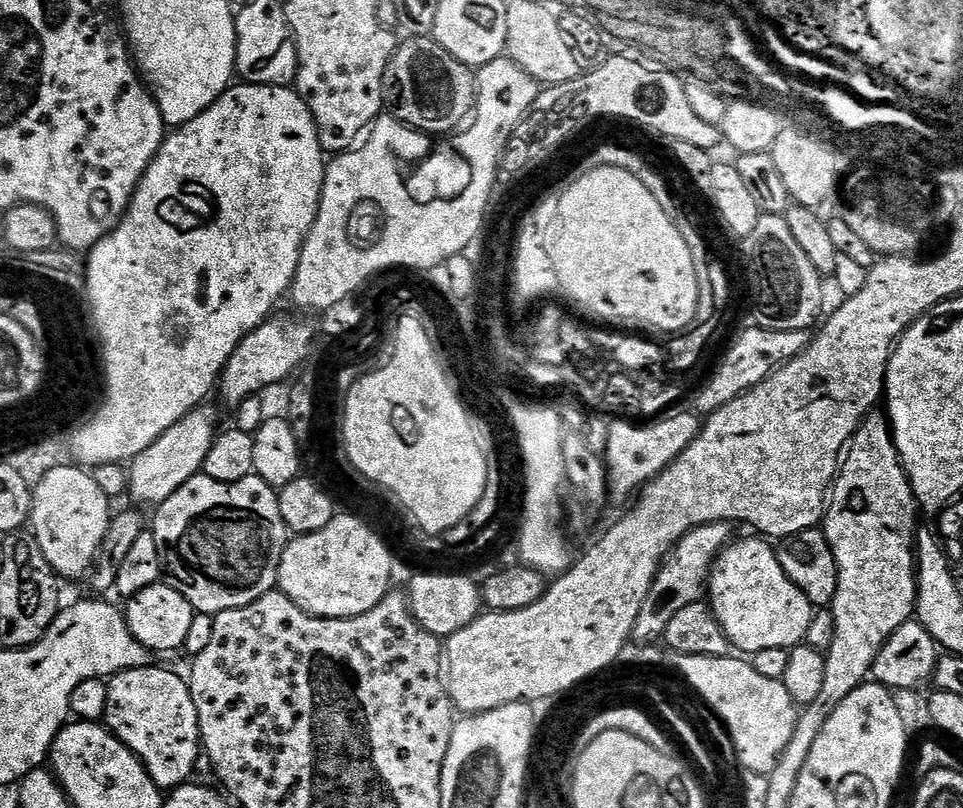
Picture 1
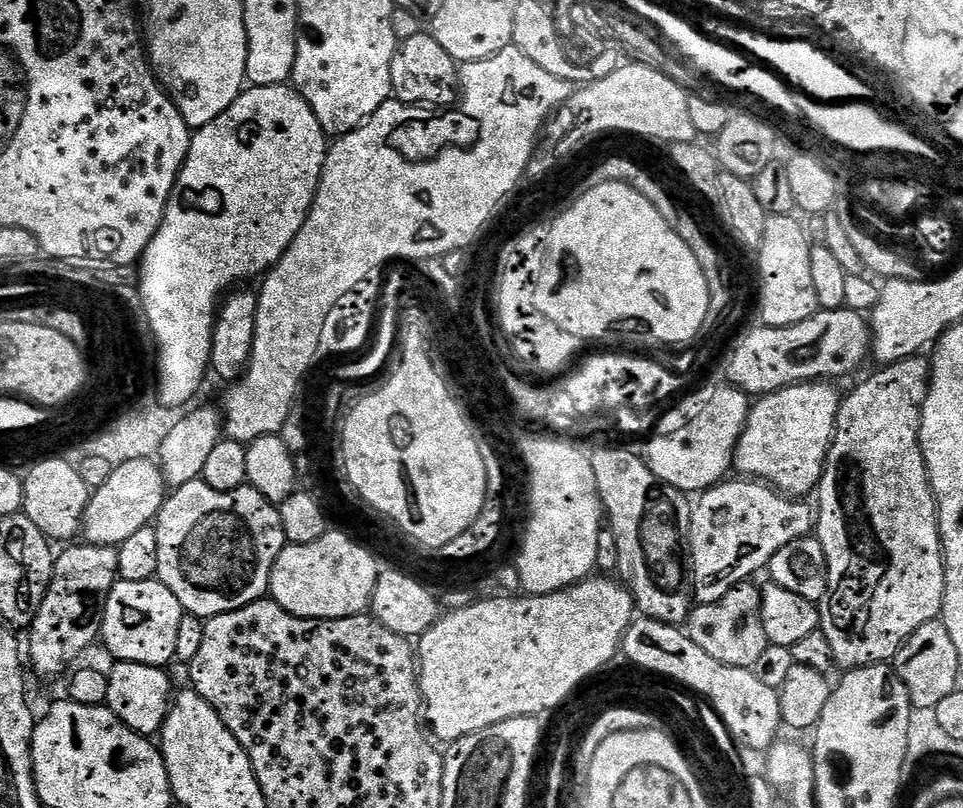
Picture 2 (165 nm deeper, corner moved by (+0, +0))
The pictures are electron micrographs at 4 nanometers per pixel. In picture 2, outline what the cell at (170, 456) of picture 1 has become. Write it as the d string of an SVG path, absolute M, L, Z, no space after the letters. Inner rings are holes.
M155 459L115 465L109 480L88 497L82 525L83 539L90 544L119 546L126 542L126 538L130 538L130 534L138 534L138 530L149 527L155 521L165 499L164 474Z

